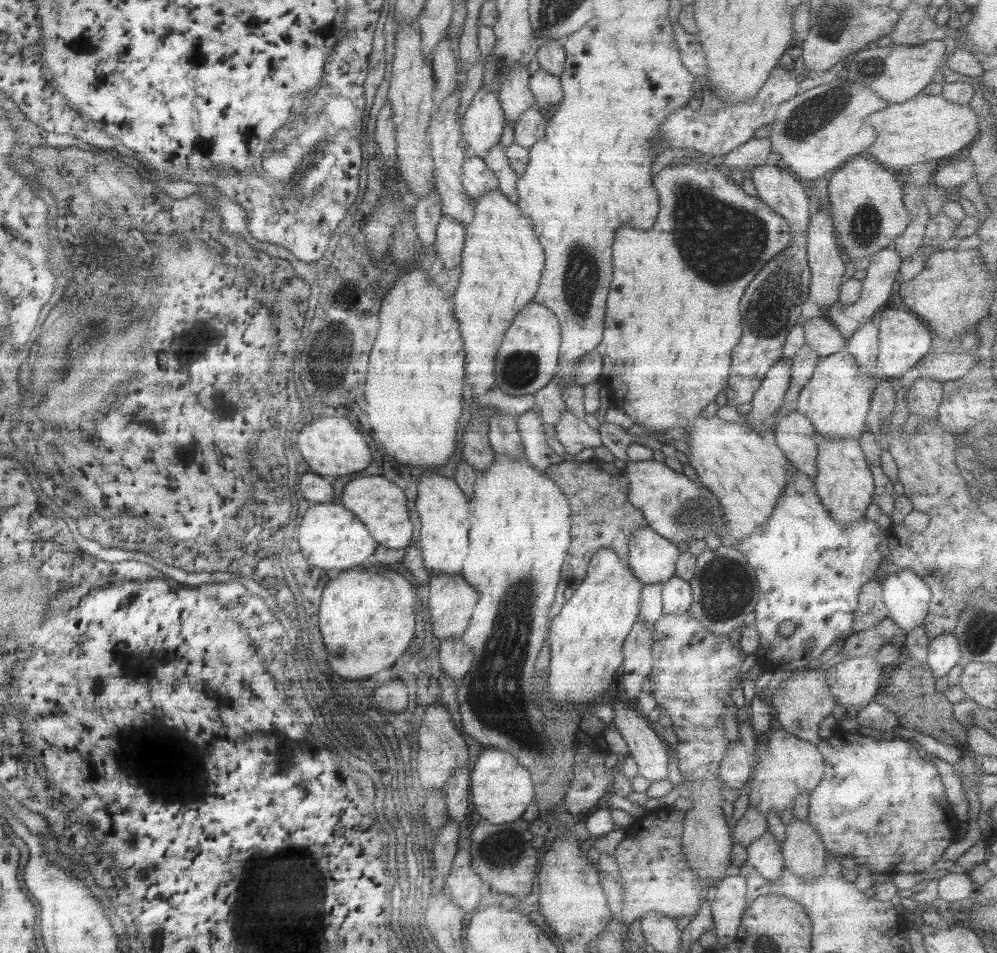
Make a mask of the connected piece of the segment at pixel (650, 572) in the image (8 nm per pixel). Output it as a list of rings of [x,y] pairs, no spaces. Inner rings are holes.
[[[646,524],[631,529],[627,544],[627,567],[641,585],[663,583],[674,576],[677,547]]]

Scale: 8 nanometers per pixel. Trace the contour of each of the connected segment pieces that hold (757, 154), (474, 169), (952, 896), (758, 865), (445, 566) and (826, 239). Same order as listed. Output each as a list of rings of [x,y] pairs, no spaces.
[[[753,136],[723,155],[720,169],[735,168],[746,176],[751,169],[763,165],[770,154],[769,139]]]
[[[464,158],[461,165],[460,183],[469,198],[476,200],[487,191],[498,189],[497,180],[482,158]]]
[[[959,870],[937,879],[936,900],[940,905],[957,904],[963,898],[976,895],[976,887],[970,882],[967,874]]]
[[[767,828],[760,838],[747,847],[746,865],[751,866],[766,882],[774,882],[783,870],[780,846]]]
[[[423,472],[417,480],[417,494],[415,510],[420,522],[418,547],[421,563],[427,575],[445,573],[457,575],[461,572],[463,561],[468,551],[468,499],[455,484],[454,479],[449,479],[437,474]]]
[[[821,207],[809,217],[805,229],[805,242],[807,242],[807,266],[811,278],[809,279],[808,298],[818,305],[819,310],[825,312],[831,305],[838,305],[839,285],[843,276],[843,262],[839,257],[839,248],[835,244],[835,231],[833,231],[833,218],[831,214],[823,211]]]

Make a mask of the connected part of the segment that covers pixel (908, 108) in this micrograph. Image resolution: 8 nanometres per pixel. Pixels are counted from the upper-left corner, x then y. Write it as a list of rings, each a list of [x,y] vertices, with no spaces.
[[[920,93],[903,102],[903,104],[889,104],[879,112],[865,116],[863,122],[873,126],[877,144],[873,142],[867,152],[883,168],[906,171],[913,162],[940,161],[946,157],[965,150],[978,134],[981,119],[975,115],[975,110],[969,105],[959,105],[955,102],[943,100],[941,95],[925,95]]]

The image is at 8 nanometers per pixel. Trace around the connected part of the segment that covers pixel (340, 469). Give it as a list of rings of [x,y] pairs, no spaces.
[[[331,416],[303,426],[301,432],[297,434],[295,446],[297,446],[299,454],[303,456],[305,464],[309,466],[309,470],[319,476],[329,476],[327,478],[329,482],[333,476],[345,476],[345,474],[365,468],[369,464],[369,456],[371,456],[363,436],[353,428],[353,424],[347,420],[335,420]]]

